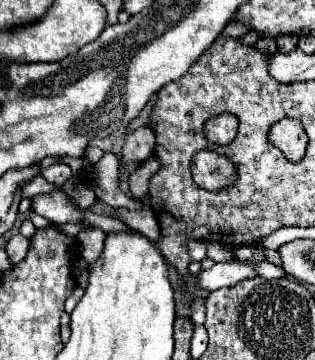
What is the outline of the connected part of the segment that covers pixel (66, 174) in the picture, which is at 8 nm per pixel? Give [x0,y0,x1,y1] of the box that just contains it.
[41,164,73,188]

